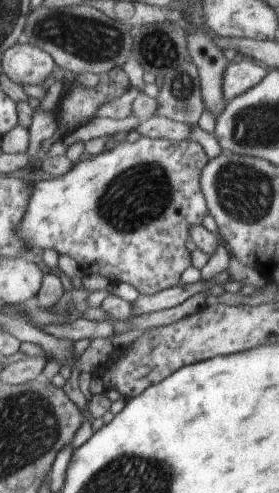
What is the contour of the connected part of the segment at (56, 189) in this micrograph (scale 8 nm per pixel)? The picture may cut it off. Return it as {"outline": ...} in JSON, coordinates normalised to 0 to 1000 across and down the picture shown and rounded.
{"outline":[[[505,276],[484,288],[441,284],[369,312],[283,327],[240,353],[125,373],[61,475],[129,511],[197,507],[211,517],[258,519],[301,548],[376,560],[405,578],[448,572],[495,596],[556,596],[627,580],[642,556],[677,540],[663,491],[681,462],[699,454],[720,456],[720,446],[749,434],[720,379],[720,353],[746,329],[720,296],[685,282],[591,284]]]}

